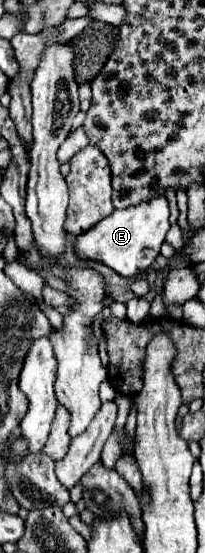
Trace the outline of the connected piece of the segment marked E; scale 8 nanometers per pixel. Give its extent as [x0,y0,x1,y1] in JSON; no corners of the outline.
[74,197,170,279]

